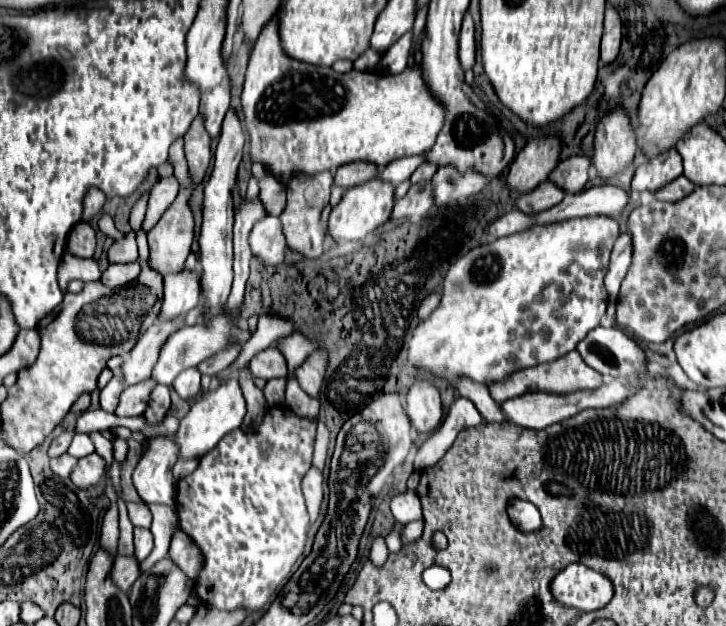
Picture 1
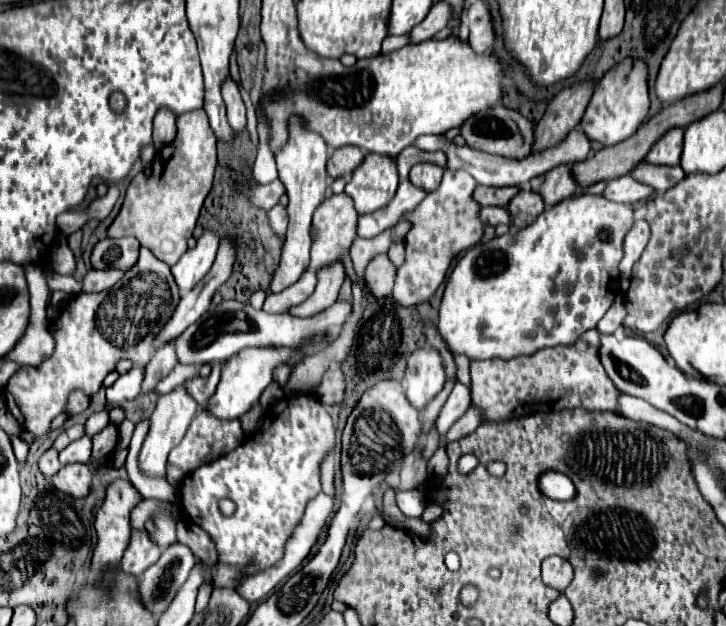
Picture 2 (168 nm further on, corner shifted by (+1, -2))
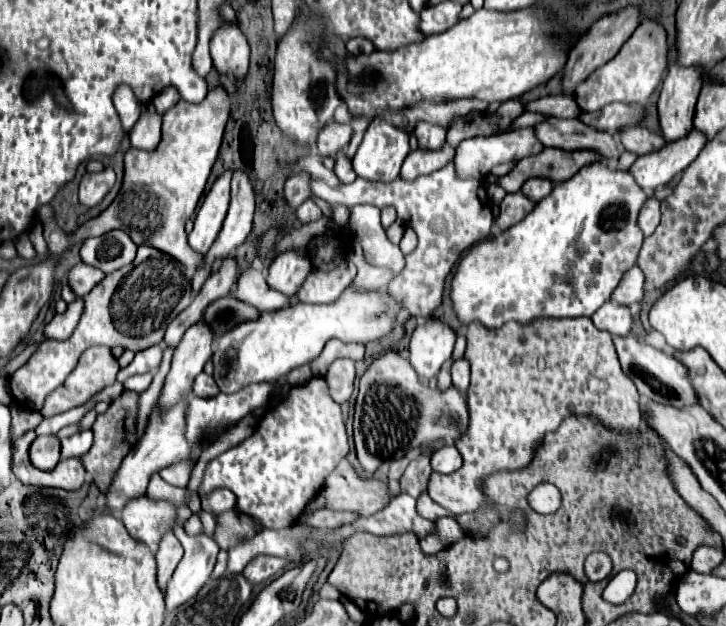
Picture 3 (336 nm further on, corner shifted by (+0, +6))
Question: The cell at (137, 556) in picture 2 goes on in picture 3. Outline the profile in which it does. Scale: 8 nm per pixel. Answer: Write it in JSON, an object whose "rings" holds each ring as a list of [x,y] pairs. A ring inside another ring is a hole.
{"rings":[[[142,494],[142,498],[136,498],[122,508],[120,518],[132,538],[146,542],[148,548],[156,552],[162,534],[174,528],[176,514],[176,508],[168,500],[154,500],[148,494]]]}

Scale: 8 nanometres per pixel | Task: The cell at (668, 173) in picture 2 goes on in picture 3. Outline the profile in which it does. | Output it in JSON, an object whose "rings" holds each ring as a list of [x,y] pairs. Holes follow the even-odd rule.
{"rings":[[[622,126],[618,134],[620,134],[620,144],[624,146],[624,150],[634,152],[638,156],[644,156],[664,146],[662,136],[646,130],[644,126]]]}

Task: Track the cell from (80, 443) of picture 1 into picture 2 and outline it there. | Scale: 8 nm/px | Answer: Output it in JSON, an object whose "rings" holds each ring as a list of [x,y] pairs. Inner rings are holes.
{"rings":[[[83,436],[75,442],[71,442],[65,450],[59,452],[59,460],[61,464],[73,464],[73,462],[89,462],[89,456],[92,453],[92,440],[88,436]]]}

